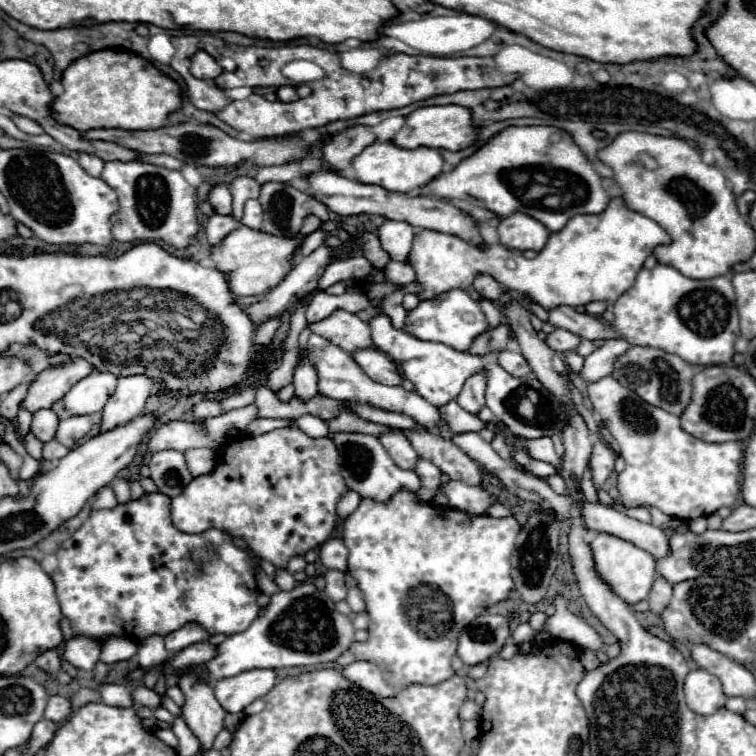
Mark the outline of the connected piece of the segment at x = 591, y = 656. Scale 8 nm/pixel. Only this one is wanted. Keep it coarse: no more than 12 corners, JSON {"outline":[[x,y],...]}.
{"outline":[[582,650],[580,662],[588,672],[600,666],[592,650]]}

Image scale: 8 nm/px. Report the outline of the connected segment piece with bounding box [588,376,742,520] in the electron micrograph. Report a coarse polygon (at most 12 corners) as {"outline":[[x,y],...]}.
{"outline":[[612,376],[588,398],[620,502],[690,520],[734,506],[738,442],[708,444]]}

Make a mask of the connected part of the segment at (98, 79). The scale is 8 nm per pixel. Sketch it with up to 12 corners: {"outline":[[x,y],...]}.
{"outline":[[106,48],[64,70],[52,116],[78,132],[154,130],[178,82]]}

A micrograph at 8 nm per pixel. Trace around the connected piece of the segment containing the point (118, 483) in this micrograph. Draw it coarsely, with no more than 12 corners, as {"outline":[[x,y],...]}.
{"outline":[[116,478],[110,486],[120,504],[130,500],[128,482]]}

